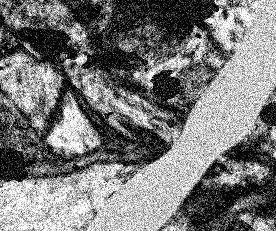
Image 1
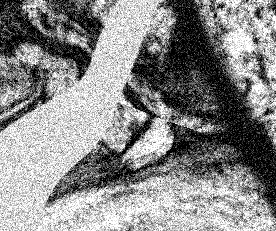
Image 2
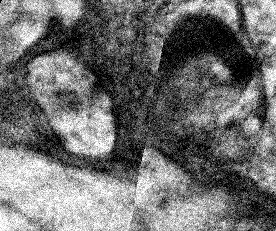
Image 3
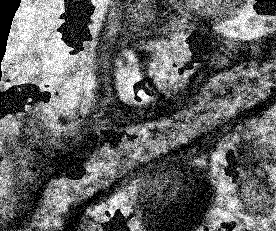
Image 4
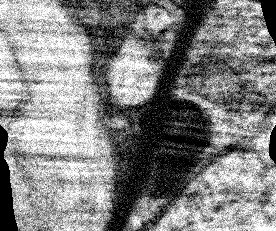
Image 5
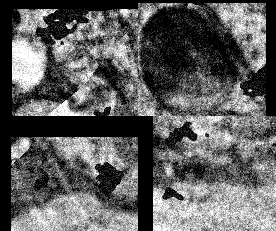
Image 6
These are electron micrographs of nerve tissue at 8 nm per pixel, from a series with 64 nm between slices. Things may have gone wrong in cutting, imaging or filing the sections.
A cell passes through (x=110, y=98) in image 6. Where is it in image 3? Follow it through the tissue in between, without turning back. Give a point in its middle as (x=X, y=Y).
(x=90, y=132)

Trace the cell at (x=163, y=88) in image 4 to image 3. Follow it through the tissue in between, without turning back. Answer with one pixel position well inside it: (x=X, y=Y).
(x=68, y=81)

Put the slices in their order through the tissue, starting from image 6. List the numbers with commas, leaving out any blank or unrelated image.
6, 5, 3, 2, 1, 4

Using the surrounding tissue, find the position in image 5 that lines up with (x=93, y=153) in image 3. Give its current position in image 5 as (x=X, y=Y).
(x=117, y=90)

